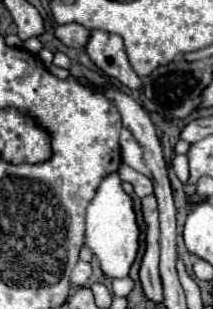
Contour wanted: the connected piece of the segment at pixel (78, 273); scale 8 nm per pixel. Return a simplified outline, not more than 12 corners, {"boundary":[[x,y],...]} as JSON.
{"boundary":[[90,262],[76,264],[70,276],[72,286],[84,286],[92,274]]}

